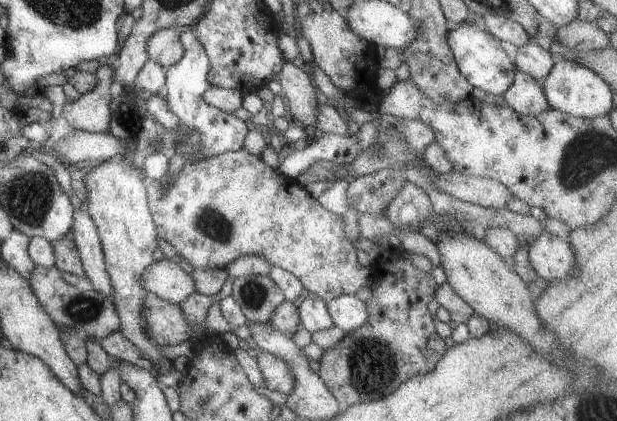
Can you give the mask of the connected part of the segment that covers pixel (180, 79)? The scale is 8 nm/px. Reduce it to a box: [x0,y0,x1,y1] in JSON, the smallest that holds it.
[166,28,249,158]

